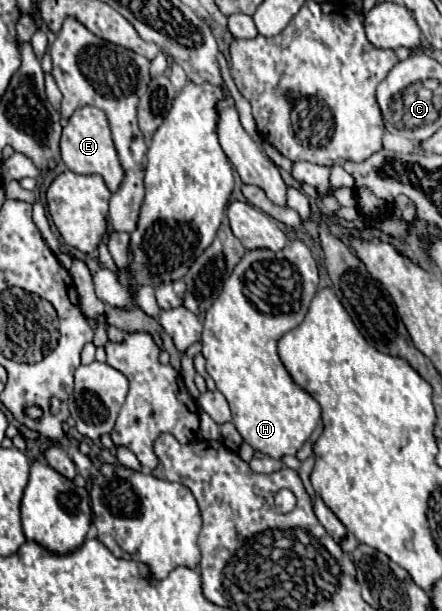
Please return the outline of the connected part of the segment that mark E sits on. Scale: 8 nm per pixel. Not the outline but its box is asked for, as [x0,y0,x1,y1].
[60,106,124,192]

